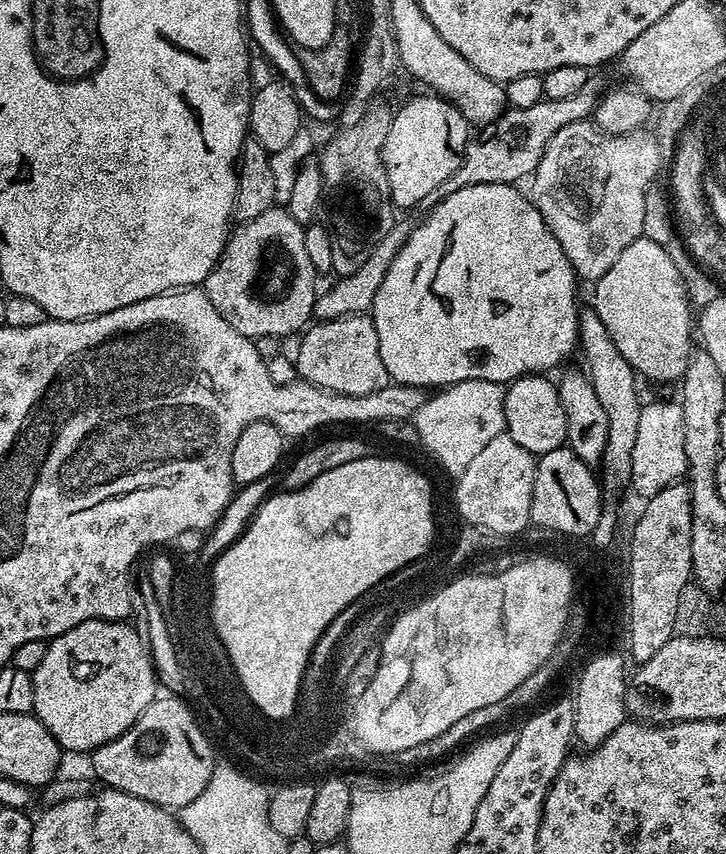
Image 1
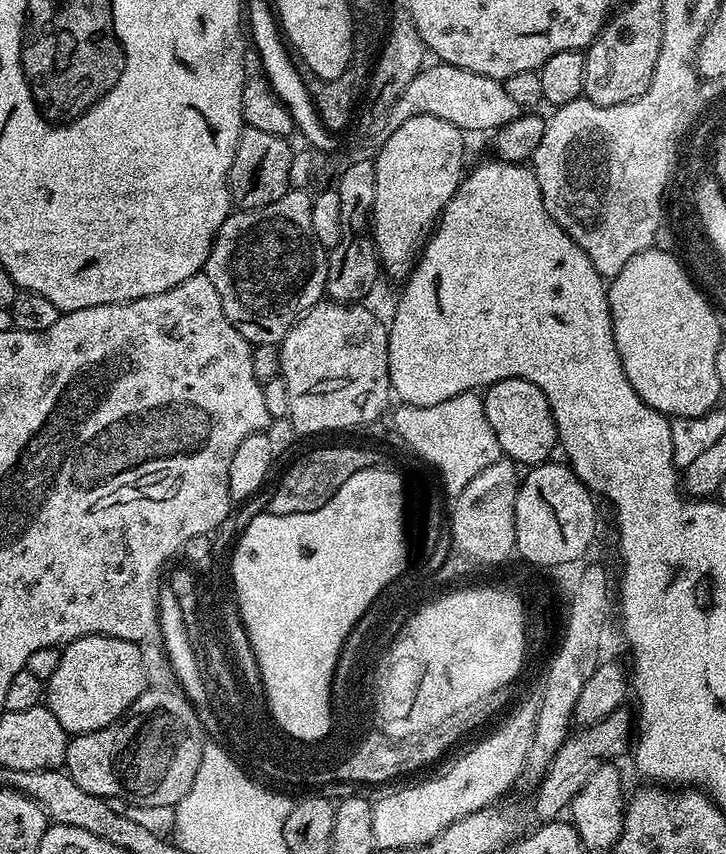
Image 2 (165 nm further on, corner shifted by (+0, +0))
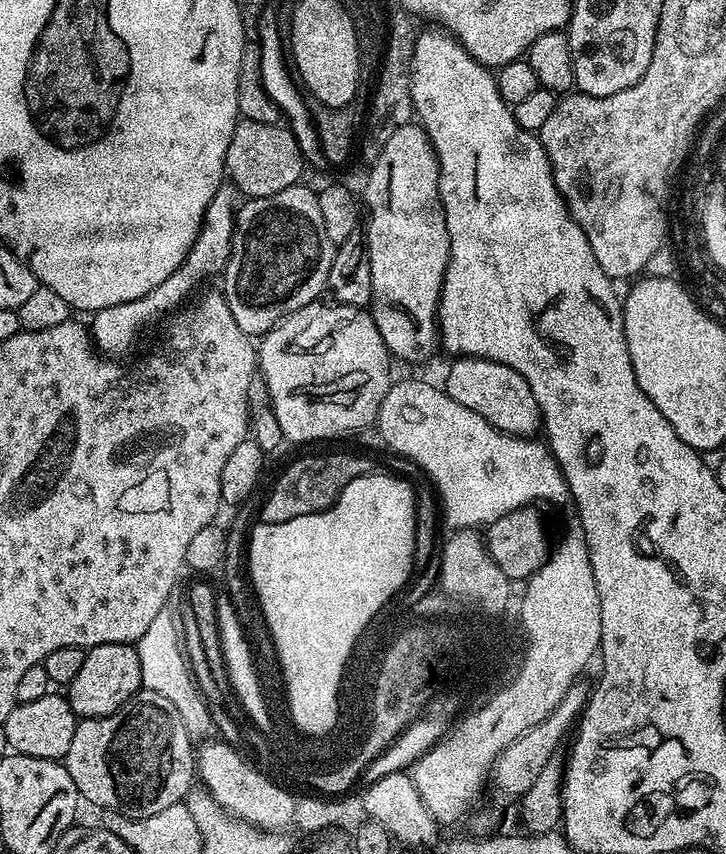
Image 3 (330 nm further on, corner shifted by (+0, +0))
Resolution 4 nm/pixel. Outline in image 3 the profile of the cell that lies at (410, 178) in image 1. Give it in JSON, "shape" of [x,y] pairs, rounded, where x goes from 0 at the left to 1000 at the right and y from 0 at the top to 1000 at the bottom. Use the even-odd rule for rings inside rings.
{"shape":[[[566,143],[545,152],[506,201],[499,234],[504,240],[504,262],[507,258],[504,294],[512,331],[510,364],[536,413],[562,426],[579,426],[592,420],[595,411],[603,407],[606,341],[623,296],[612,238],[606,235],[606,191],[588,155],[577,144]]]}

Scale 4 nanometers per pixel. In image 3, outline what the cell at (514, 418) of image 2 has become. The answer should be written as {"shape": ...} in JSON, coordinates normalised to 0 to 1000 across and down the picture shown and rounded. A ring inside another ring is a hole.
{"shape":[[[636,417],[621,425],[609,453],[614,463],[631,471],[631,475],[642,475],[642,480],[658,485],[675,499],[700,511],[733,513],[745,505],[744,477],[741,471],[736,471],[736,457],[730,457],[725,443],[719,443],[713,433],[702,433],[702,429],[657,417]]]}

